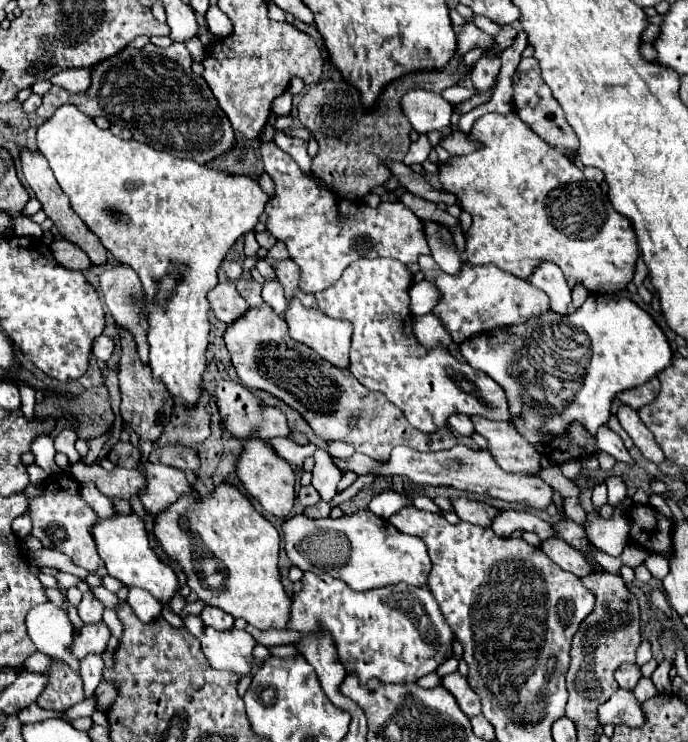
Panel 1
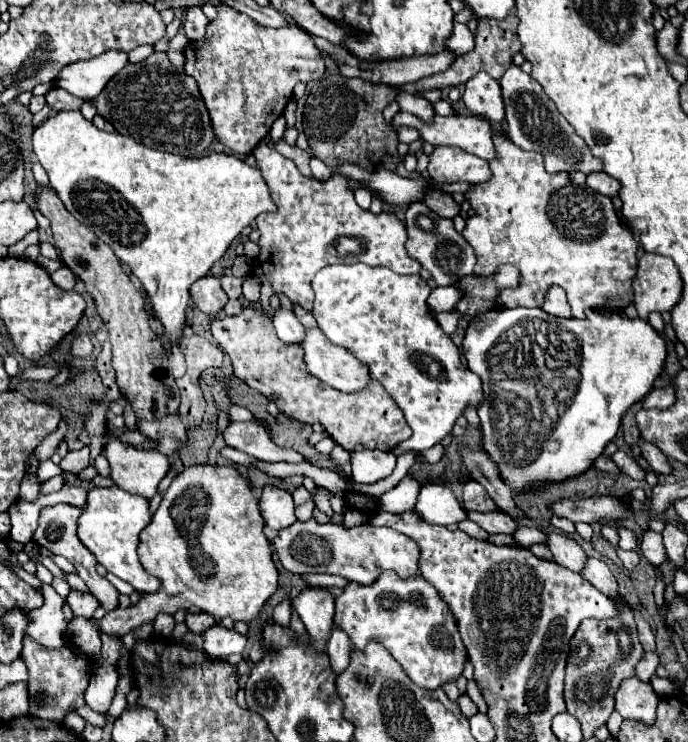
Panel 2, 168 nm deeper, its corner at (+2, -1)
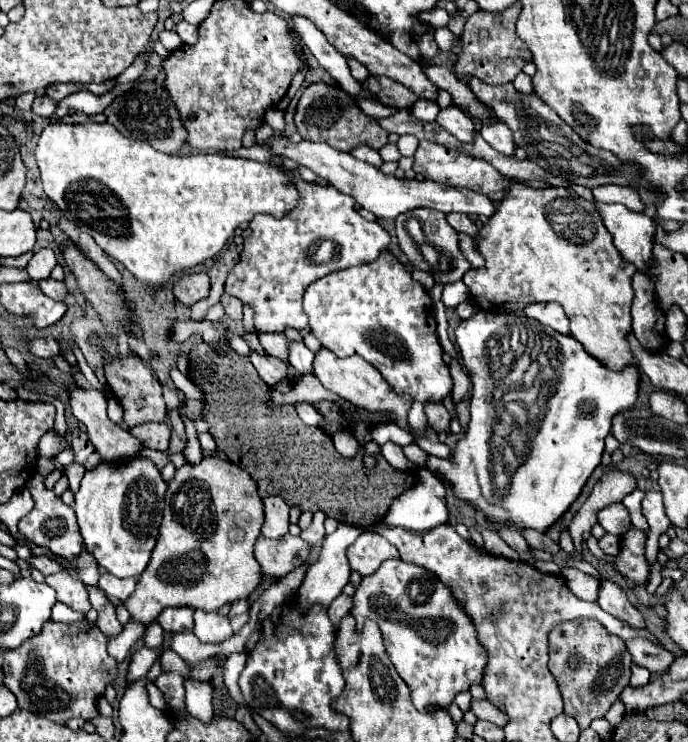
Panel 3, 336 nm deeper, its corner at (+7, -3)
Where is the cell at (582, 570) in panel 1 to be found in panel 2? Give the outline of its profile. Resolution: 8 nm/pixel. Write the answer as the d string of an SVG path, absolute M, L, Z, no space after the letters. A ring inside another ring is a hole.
M589 557L585 563L585 569L581 569L581 577L585 577L591 585L595 585L607 597L621 597L617 591L617 581L611 575L607 563Z

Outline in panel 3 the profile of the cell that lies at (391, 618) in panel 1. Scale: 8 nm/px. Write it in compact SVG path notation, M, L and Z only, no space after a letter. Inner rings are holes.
M388 559L384 561L376 573L362 577L356 595L354 595L354 607L350 611L358 627L362 627L364 619L374 619L380 625L380 631L384 633L384 645L390 655L390 661L394 663L398 675L404 679L404 683L410 689L412 703L418 711L432 711L436 707L448 709L450 703L454 703L454 697L462 691L468 691L472 685L480 685L484 677L484 667L488 663L488 653L484 645L480 643L472 619L468 619L468 613L464 607L460 607L454 599L448 587L432 575L432 571L418 567L414 563L406 563L402 559Z

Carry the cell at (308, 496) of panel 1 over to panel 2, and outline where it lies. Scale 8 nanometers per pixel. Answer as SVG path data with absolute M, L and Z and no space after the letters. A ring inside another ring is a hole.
M307 501L307 503L301 503L295 507L295 517L299 521L307 521L313 517L313 509L315 509L315 503L313 501Z

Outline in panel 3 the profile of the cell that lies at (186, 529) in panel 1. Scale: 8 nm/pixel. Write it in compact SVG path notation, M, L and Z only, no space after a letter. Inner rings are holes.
M204 457L196 465L182 465L176 469L172 481L168 481L166 507L160 523L160 535L152 551L148 567L138 577L136 591L124 601L132 613L132 621L142 621L150 625L162 609L166 607L194 607L204 611L218 611L226 603L250 597L262 581L262 571L254 559L254 543L260 537L260 527L264 523L262 499L256 491L254 479L232 461L220 457Z

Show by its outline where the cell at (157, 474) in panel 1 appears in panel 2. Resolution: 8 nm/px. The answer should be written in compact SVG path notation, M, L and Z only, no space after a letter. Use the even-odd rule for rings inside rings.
M113 435L107 437L103 453L109 459L111 479L115 485L145 499L157 493L157 485L171 469L169 459L159 451L139 451L127 447Z

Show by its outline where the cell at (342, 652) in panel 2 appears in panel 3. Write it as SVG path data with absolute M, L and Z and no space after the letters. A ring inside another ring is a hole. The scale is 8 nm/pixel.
M340 593L340 595L336 597L336 601L328 607L328 615L332 617L332 623L334 623L334 625L338 625L338 623L340 623L340 619L342 619L344 615L348 615L348 613L350 613L350 609L352 609L352 597L348 597L348 595Z

